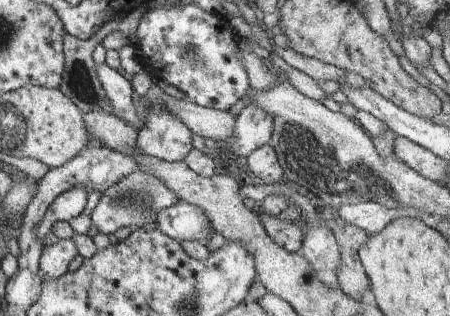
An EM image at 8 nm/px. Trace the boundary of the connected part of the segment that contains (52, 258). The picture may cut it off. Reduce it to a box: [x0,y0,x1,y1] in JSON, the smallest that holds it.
[39,238,76,282]

